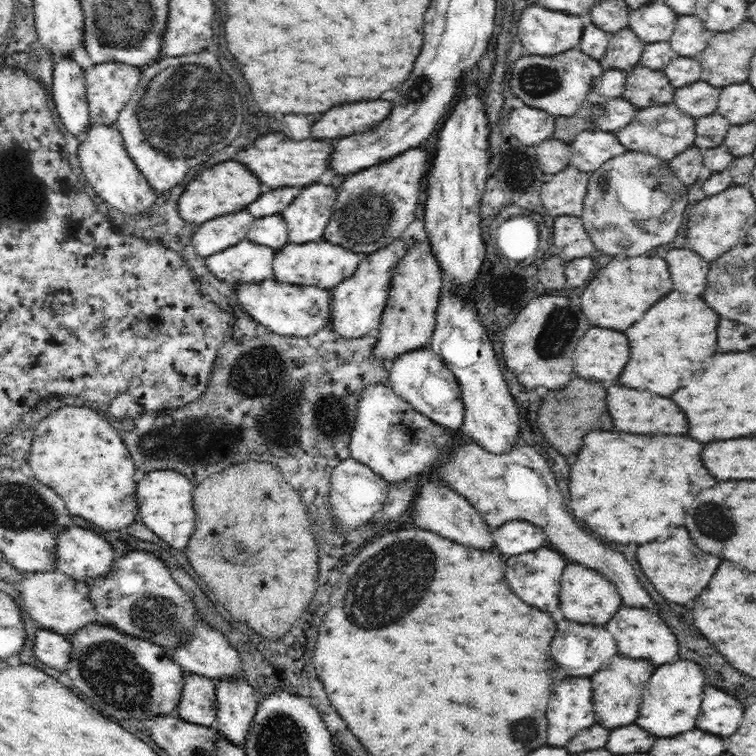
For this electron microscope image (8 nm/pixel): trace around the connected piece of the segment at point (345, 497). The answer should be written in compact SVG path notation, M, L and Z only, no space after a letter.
M355 458L340 462L334 467L332 486L330 486L328 508L333 523L346 533L348 530L354 530L370 522L383 510L389 486L389 482L383 476L376 474L369 466L358 462Z

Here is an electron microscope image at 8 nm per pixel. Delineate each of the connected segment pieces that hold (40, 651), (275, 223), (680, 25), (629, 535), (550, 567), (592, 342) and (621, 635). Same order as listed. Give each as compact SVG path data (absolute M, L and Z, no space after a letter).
M40 628L40 630L36 630L36 640L34 640L33 648L38 660L42 660L48 666L54 666L60 672L66 670L72 656L70 639L48 629Z
M280 214L264 216L248 229L247 239L277 251L288 243L288 226Z
M678 15L674 34L669 41L678 56L698 56L706 48L711 33L698 16Z
M588 432L584 436L584 446L578 452L576 464L570 468L570 508L574 516L582 518L596 534L614 542L654 542L666 540L670 528L682 526L686 508L702 488L712 488L716 478L706 470L700 460L704 444L690 436L670 436L670 434L630 434L630 432Z
M546 545L516 556L509 556L504 561L506 565L506 580L512 586L512 590L522 598L526 604L532 604L540 608L542 612L554 614L558 610L558 592L560 592L561 580L563 577L564 567L568 561L561 553Z
M590 328L574 352L578 377L598 382L614 382L630 358L630 346L622 332L610 328Z
M620 610L606 624L606 629L612 633L617 644L617 652L633 659L646 659L654 663L655 667L674 662L674 656L678 654L678 642L672 630L662 622L658 612L654 610Z

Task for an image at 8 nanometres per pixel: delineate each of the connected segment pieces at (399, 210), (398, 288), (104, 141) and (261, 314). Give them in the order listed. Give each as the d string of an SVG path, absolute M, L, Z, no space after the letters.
M420 146L348 176L340 188L336 212L324 232L324 240L358 255L369 255L394 242L414 220L421 192L420 180L426 178L428 170L428 150Z
M411 240L404 258L394 266L388 300L378 328L378 340L373 348L373 356L382 365L388 367L396 356L404 352L429 347L436 324L442 282L442 269L430 243Z
M90 124L83 136L84 140L80 140L77 153L85 180L96 195L126 216L144 214L156 202L157 192L130 158L117 125Z
M268 278L262 282L248 282L238 285L239 304L242 309L257 323L270 328L282 336L312 336L322 327L330 324L331 290L316 286L296 286L296 284L280 283Z

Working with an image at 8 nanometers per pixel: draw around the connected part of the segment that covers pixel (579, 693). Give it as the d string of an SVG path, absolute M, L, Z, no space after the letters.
M572 676L562 680L550 696L548 744L566 746L580 730L596 724L592 710L592 685L589 676Z

